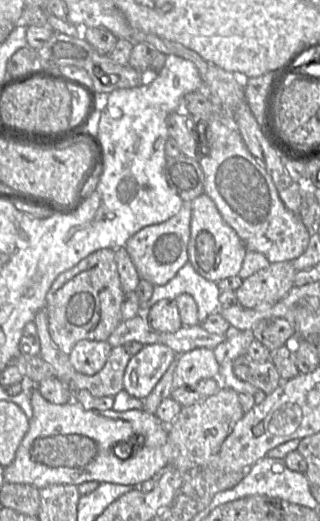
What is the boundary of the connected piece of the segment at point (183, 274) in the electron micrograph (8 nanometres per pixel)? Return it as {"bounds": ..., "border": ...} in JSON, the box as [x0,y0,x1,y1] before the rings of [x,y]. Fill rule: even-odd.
{"bounds":[143,262,220,324],"border":[[[187,262],[168,283],[154,286],[152,296],[143,311],[161,299],[175,299],[180,294],[189,294],[197,304],[198,321],[201,324],[210,314],[219,311],[220,293],[217,282],[202,277]]]}

